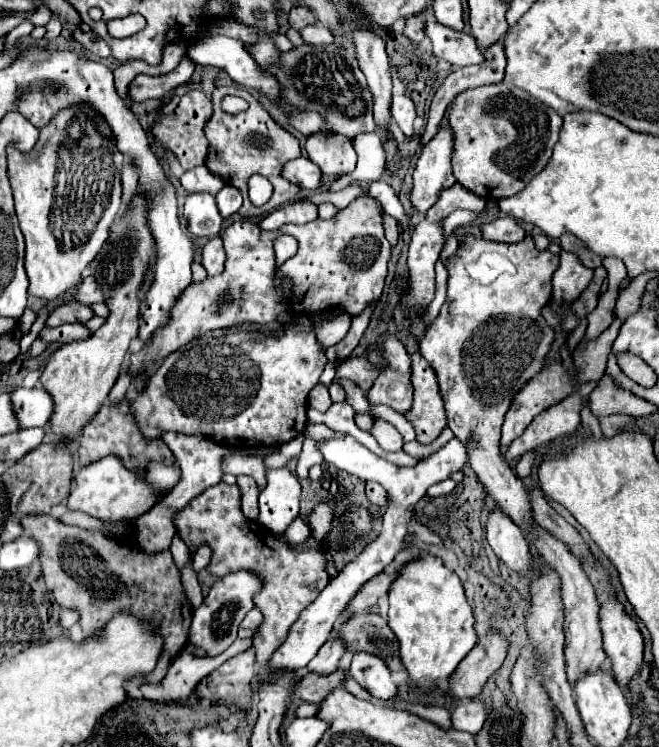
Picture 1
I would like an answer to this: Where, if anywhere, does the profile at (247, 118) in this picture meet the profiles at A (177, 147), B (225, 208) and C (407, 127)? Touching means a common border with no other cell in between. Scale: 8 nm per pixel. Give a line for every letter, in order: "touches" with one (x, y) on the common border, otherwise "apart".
A: touches (204, 130)
B: touches (239, 192)
C: apart

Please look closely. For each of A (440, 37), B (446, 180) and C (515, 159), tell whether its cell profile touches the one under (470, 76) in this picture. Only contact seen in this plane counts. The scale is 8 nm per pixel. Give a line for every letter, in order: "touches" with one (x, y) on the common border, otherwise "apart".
A: touches (470, 65)
B: touches (433, 137)
C: touches (473, 87)

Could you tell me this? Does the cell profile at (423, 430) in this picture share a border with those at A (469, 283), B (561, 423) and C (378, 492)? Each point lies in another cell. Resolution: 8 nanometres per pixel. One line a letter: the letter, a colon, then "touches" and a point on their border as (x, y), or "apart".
A: touches (437, 386)
B: apart
C: apart

